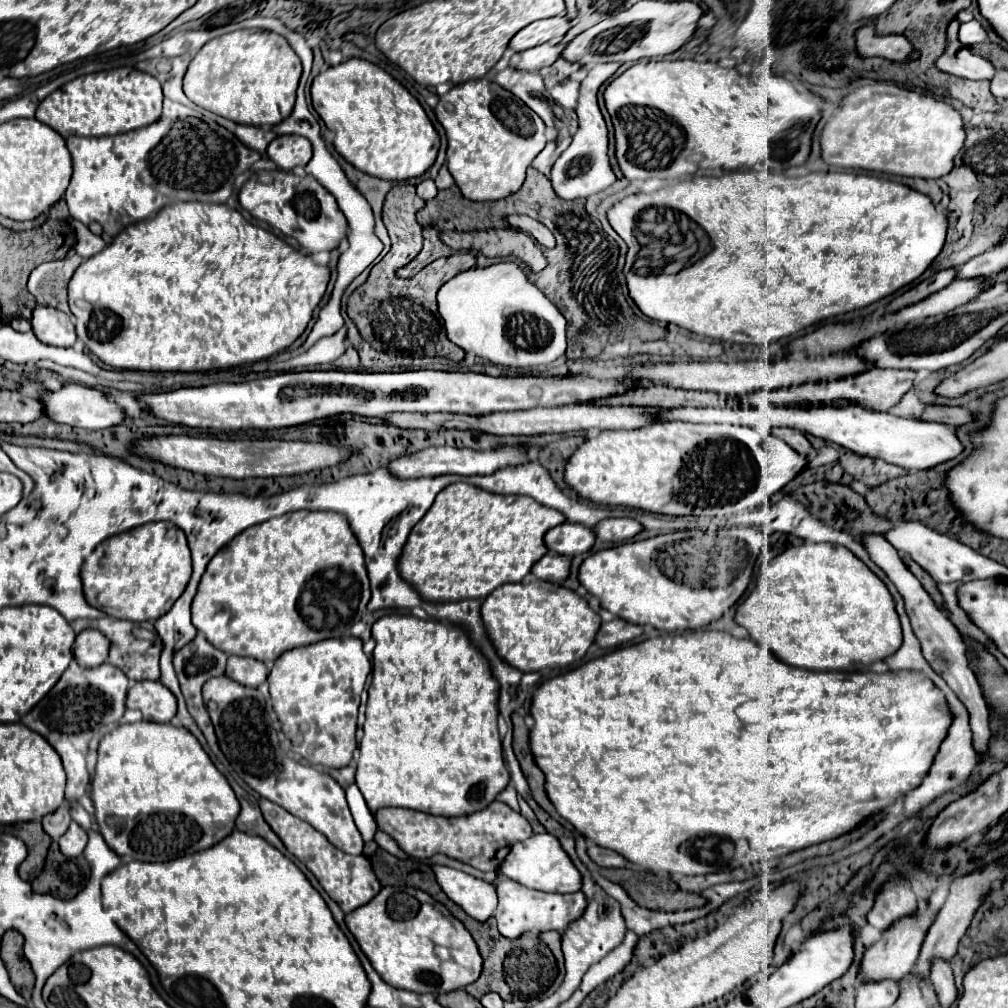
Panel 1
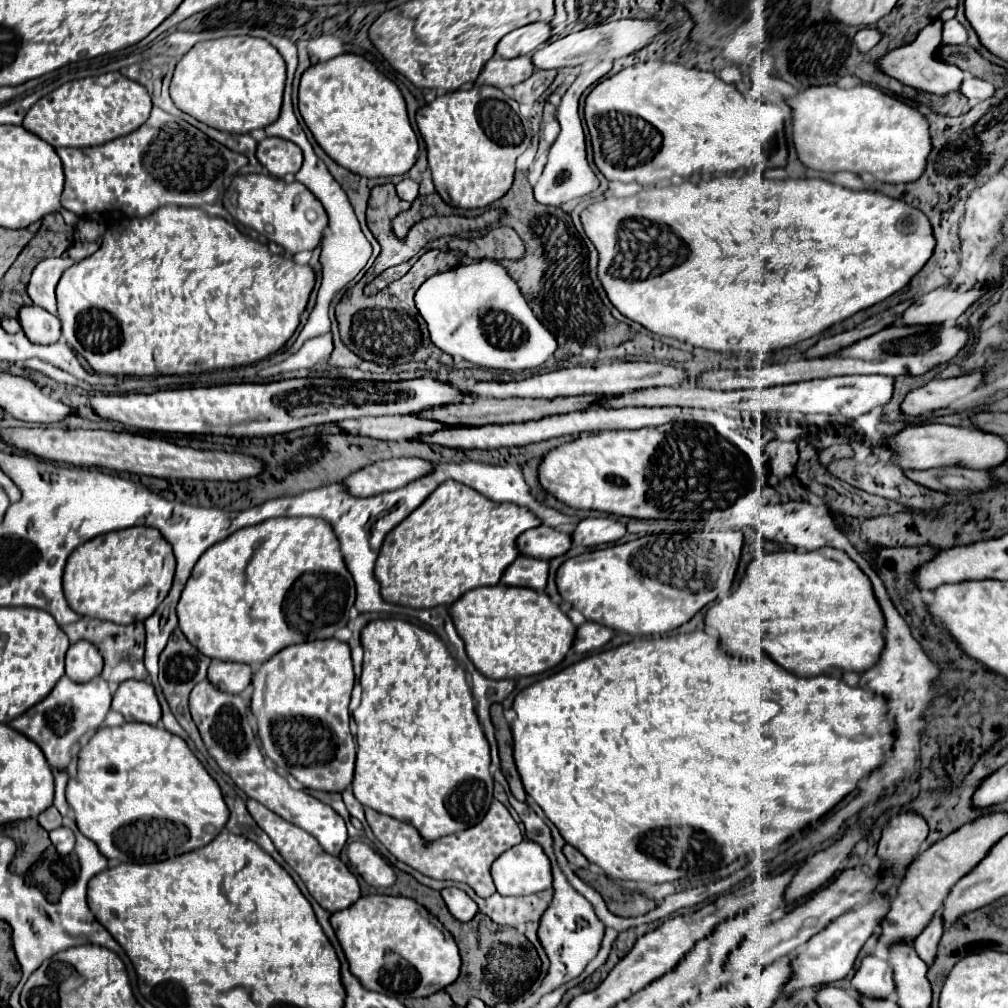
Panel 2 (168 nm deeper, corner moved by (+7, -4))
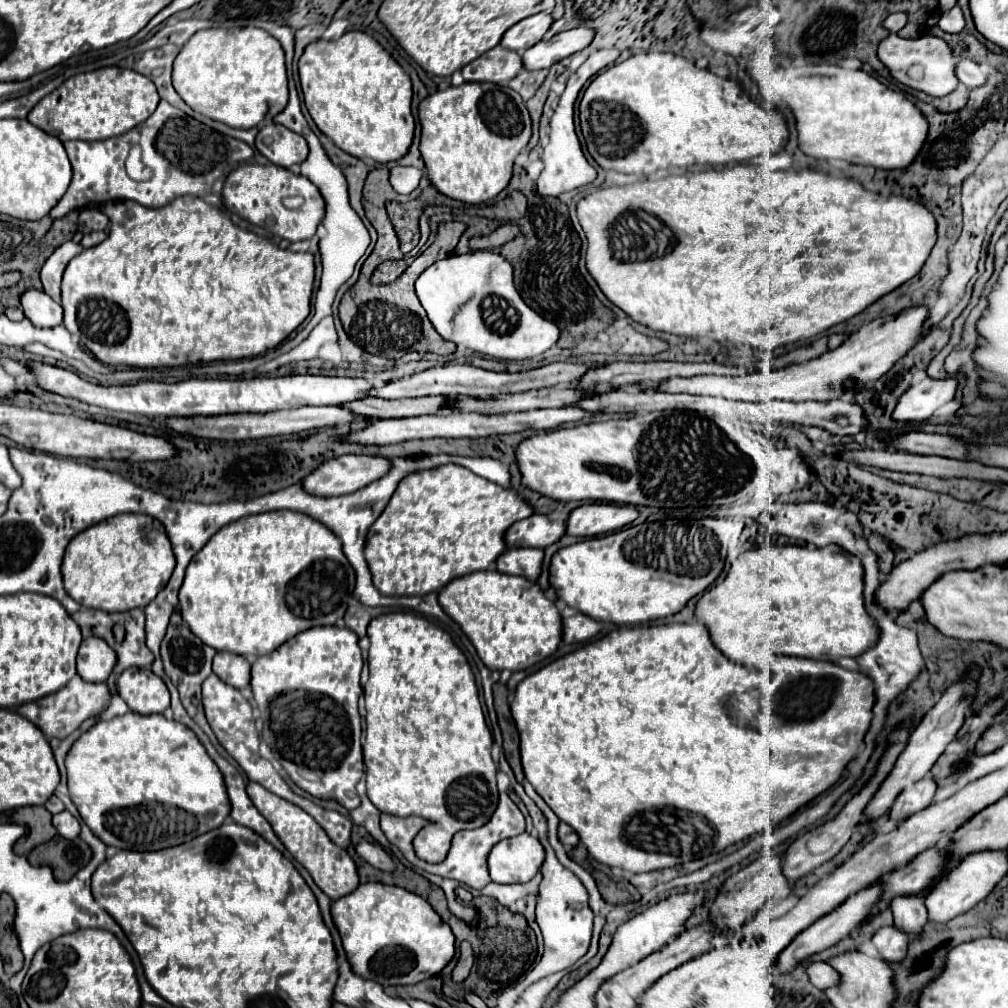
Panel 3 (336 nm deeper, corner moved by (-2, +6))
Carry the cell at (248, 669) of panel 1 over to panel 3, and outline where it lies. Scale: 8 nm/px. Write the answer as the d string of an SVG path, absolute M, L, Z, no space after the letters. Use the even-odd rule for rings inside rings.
M217 652L213 658L213 672L223 680L229 682L229 686L235 688L245 688L249 686L251 680L251 664L247 658L231 652Z

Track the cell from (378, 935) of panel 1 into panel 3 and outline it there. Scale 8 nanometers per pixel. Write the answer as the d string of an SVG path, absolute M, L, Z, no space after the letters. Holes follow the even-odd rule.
M379 882L359 884L353 894L331 906L335 926L341 934L353 972L361 978L393 984L417 984L439 974L455 956L455 934L425 898ZM409 950L411 954L405 954Z

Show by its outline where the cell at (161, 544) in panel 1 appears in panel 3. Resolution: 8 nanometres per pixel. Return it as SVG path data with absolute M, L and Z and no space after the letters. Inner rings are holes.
M119 514L77 534L63 556L61 572L67 594L87 608L125 612L145 608L169 582L175 554L165 526L143 514Z

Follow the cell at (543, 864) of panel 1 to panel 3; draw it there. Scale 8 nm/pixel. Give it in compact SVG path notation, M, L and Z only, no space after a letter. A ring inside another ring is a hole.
M533 834L501 840L489 854L489 874L497 884L529 882L545 862L545 848Z

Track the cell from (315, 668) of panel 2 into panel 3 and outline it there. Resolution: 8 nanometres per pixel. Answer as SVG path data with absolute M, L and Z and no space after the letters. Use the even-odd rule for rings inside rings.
M325 626L325 628L313 628L313 630L305 630L301 634L297 634L297 638L291 638L289 642L285 642L283 646L279 646L277 650L273 650L271 654L259 656L257 662L251 668L251 688L253 688L253 696L255 702L259 706L261 718L263 718L263 740L269 744L269 748L273 752L277 752L279 756L279 764L287 770L289 778L303 788L305 792L309 792L315 798L331 798L337 800L341 806L355 810L361 800L355 792L357 782L363 778L365 774L365 764L363 764L363 750L361 750L361 716L357 712L357 700L361 696L361 686L359 686L359 674L361 674L361 666L363 666L363 658L361 658L361 648L357 644L357 634L349 628L337 628L337 626Z

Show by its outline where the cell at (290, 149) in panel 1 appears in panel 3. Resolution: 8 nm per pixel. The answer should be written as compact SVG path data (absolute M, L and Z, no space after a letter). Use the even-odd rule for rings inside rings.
M269 124L261 128L255 140L255 146L273 164L283 166L283 168L301 164L309 154L305 138L301 134L291 132L289 128L281 124Z

